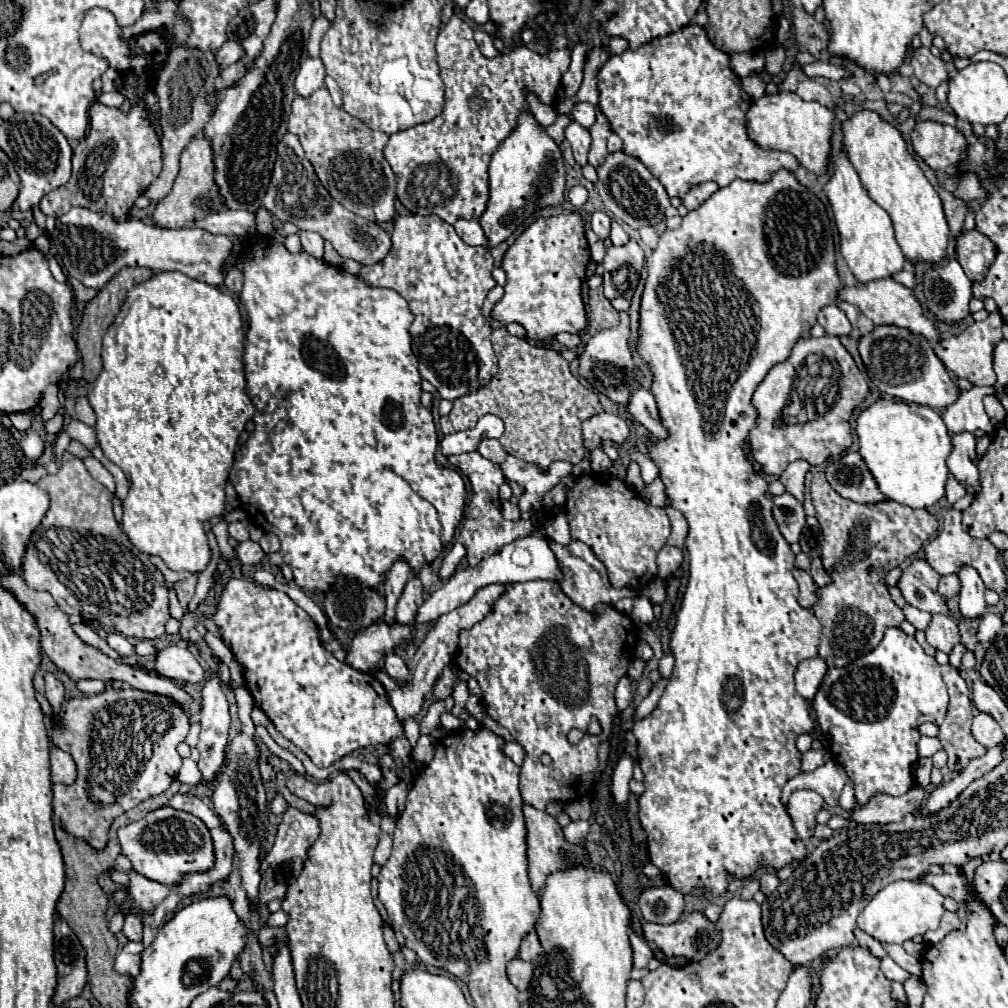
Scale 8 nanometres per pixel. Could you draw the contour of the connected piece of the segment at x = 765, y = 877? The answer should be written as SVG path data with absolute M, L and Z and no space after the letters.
M765 872L765 874L761 874L759 882L761 882L761 890L763 890L765 894L775 892L775 890L777 890L777 886L779 886L779 880L777 880L775 872Z

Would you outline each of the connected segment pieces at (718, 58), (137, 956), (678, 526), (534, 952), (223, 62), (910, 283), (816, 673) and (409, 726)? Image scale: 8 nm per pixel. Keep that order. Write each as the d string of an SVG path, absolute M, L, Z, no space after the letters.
M687 24L685 28L681 28L679 32L673 32L669 36L663 36L663 38L655 38L643 46L639 46L637 50L625 50L623 54L613 54L599 70L597 74L597 88L599 88L599 110L607 116L609 124L611 124L611 130L623 140L623 152L627 156L633 156L637 160L641 160L647 170L665 186L667 194L673 198L683 198L693 186L701 184L701 182L717 182L719 186L727 186L731 184L735 178L741 178L741 180L755 180L755 182L763 182L763 180L769 180L777 170L781 168L787 168L789 172L795 172L795 168L799 166L799 162L795 160L793 154L789 152L779 152L779 150L765 150L761 148L759 144L755 144L749 134L747 134L747 110L751 108L753 104L753 98L747 96L747 92L743 92L741 88L741 80L739 76L729 68L729 56L725 52L719 52L719 48L715 48L709 40L707 40L707 34L701 26L697 24Z
M127 942L127 946L115 958L115 970L119 974L127 974L135 978L141 970L141 952L143 952L141 942Z
M667 506L665 512L667 512L669 520L671 520L671 534L669 534L669 538L667 538L667 544L669 544L669 546L675 546L675 548L683 548L685 538L687 538L687 520L685 520L685 516L683 516L677 508L673 508L673 506Z
M529 932L523 942L521 942L521 948L519 948L519 958L521 960L529 960L529 962L535 962L535 958L541 954L541 942L539 942L539 936L537 932Z
M227 40L227 42L215 52L217 64L219 64L221 68L235 64L235 60L239 60L239 56L243 56L243 50L241 50L239 44L233 42L233 40Z
M907 266L905 270L901 270L901 272L895 274L893 278L895 278L899 284L903 284L905 288L911 288L911 290L913 290L913 288L917 286L917 282L915 282L915 272L913 272L911 266Z
M821 658L803 660L795 672L795 688L805 700L813 700L823 676L827 672L827 664Z
M407 720L407 724L403 724L403 732L405 732L405 738L409 740L409 744L411 744L411 746L415 746L415 744L417 744L417 740L419 740L419 736L421 736L419 726L417 726L417 724L413 724L413 720Z

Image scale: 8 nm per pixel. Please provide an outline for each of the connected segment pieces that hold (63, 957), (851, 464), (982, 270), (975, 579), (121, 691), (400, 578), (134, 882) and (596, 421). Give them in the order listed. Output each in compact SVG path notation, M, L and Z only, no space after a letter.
M63 918L55 920L55 964L57 988L53 1002L59 1006L71 998L77 998L83 986L87 984L85 950L71 926Z
M845 452L845 456L829 462L827 482L835 492L853 502L877 504L885 500L859 452Z
M963 232L957 238L957 262L963 266L965 274L973 280L979 282L985 278L989 266L995 260L995 244L987 240L981 232Z
M961 568L957 572L961 580L961 592L959 592L959 610L963 618L981 618L985 614L985 600L983 600L983 580L975 572L975 568Z
M107 688L95 696L73 698L65 704L63 712L63 728L55 728L51 740L57 748L73 756L77 764L77 780L71 786L53 786L53 814L59 818L65 832L81 838L95 850L103 850L107 846L109 826L117 816L135 808L143 800L165 792L175 780L181 768L181 756L175 748L187 736L189 718L165 696L135 688Z
M399 560L393 564L391 572L387 574L387 580L385 580L385 602L387 602L387 610L385 610L385 624L395 624L395 606L397 606L397 600L405 588L405 584L409 582L411 578L411 570L407 568L407 562Z
M129 872L131 884L129 884L129 896L135 904L135 908L145 914L145 912L153 912L155 906L169 894L169 888L165 884L159 884L155 880L147 880L145 876L139 876L137 872Z
M601 412L599 416L593 416L591 420L587 420L587 424L583 424L583 436L585 436L585 444L587 450L591 452L593 448L601 446L601 440L611 440L615 444L623 444L629 440L629 426L623 418L615 416L615 414L607 414Z

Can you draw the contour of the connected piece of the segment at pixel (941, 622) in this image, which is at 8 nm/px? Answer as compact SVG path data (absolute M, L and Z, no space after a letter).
M935 614L931 626L927 628L925 634L927 634L927 642L935 650L941 650L945 654L949 654L951 648L955 644L959 644L959 640L961 640L957 624L949 616L945 616L945 614Z

